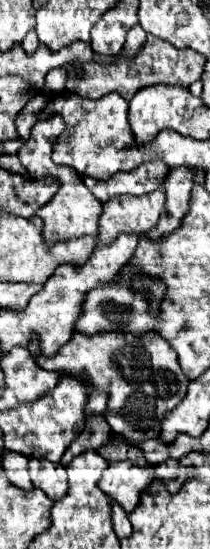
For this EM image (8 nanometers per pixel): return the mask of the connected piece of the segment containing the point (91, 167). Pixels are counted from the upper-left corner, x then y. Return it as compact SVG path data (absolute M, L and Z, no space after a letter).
M61 92L61 94L51 94L49 96L49 102L47 102L47 108L43 110L41 116L45 114L61 114L63 120L65 120L65 130L63 134L59 136L57 144L55 144L55 150L53 150L53 162L55 164L65 164L65 166L71 166L75 168L79 174L83 176L91 176L95 180L107 180L111 174L115 174L117 170L125 168L127 166L127 156L125 156L125 148L131 150L133 146L133 134L131 134L131 128L127 124L127 116L125 116L125 100L119 96L119 94L107 94L99 100L89 100L89 98L81 98L77 94L71 94L67 96L67 92Z

